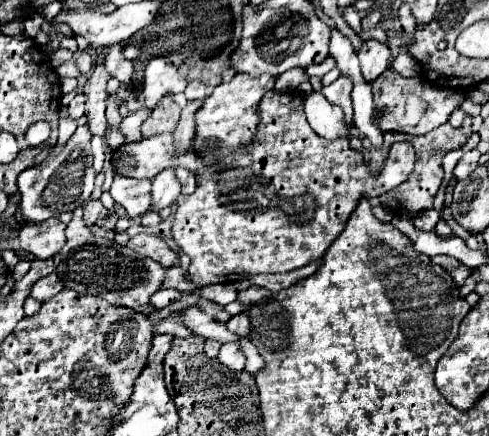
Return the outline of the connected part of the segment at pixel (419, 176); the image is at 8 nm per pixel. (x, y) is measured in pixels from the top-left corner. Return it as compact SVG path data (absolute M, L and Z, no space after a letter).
M465 117L465 125L461 129L453 129L451 125L441 125L439 129L433 129L431 133L427 135L419 135L419 137L407 137L405 133L385 133L385 141L383 141L383 147L381 149L371 149L371 163L383 163L385 157L387 157L387 149L391 149L393 143L397 141L407 141L415 147L415 153L417 153L417 161L415 161L415 169L413 173L409 175L409 179L405 183L401 183L399 187L383 193L379 199L385 207L389 207L395 215L405 215L409 219L413 219L415 215L419 215L421 211L427 211L427 209L433 209L433 199L435 199L435 193L443 181L443 157L447 151L453 151L453 149L459 149L467 143L471 135L471 117Z

